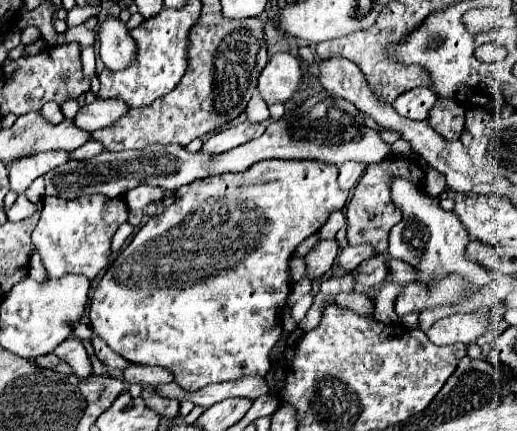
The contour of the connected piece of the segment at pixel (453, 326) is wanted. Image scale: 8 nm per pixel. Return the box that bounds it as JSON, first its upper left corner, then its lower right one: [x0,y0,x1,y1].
[426,314,490,346]

